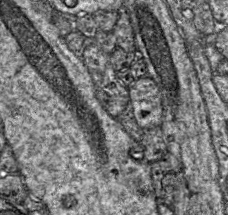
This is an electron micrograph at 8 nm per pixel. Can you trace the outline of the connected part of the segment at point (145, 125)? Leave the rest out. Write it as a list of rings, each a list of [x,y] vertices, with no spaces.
[[[149,76],[137,78],[128,88],[129,110],[144,131],[160,127],[163,109],[160,90]]]

